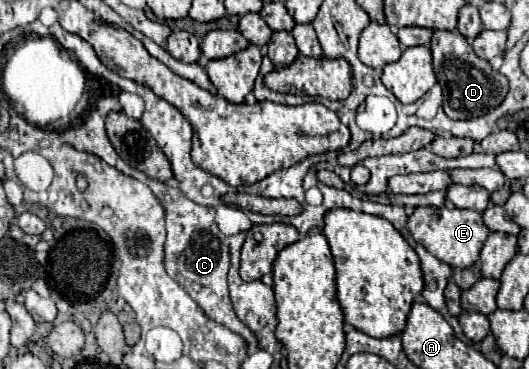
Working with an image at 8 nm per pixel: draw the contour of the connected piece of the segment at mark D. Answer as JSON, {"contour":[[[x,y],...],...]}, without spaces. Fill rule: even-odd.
{"contour":[[[433,31],[431,53],[435,55],[433,67],[439,85],[443,87],[443,111],[449,119],[475,119],[487,115],[503,103],[509,93],[509,81],[495,71],[487,61],[479,59],[467,39],[455,31]]]}

